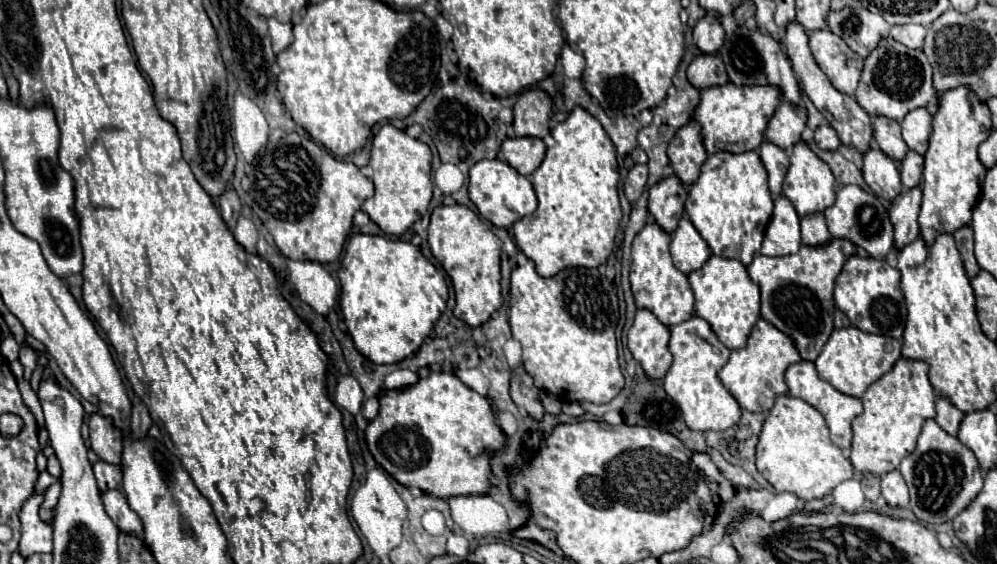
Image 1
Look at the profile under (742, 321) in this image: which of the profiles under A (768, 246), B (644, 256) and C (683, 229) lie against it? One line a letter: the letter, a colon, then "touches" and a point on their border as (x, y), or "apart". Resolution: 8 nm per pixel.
A: apart
B: touches (692, 292)
C: touches (700, 267)

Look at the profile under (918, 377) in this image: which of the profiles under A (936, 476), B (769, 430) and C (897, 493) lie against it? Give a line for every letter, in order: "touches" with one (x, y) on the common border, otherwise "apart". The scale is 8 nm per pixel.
A: touches (916, 442)
B: touches (850, 462)
C: touches (889, 471)

